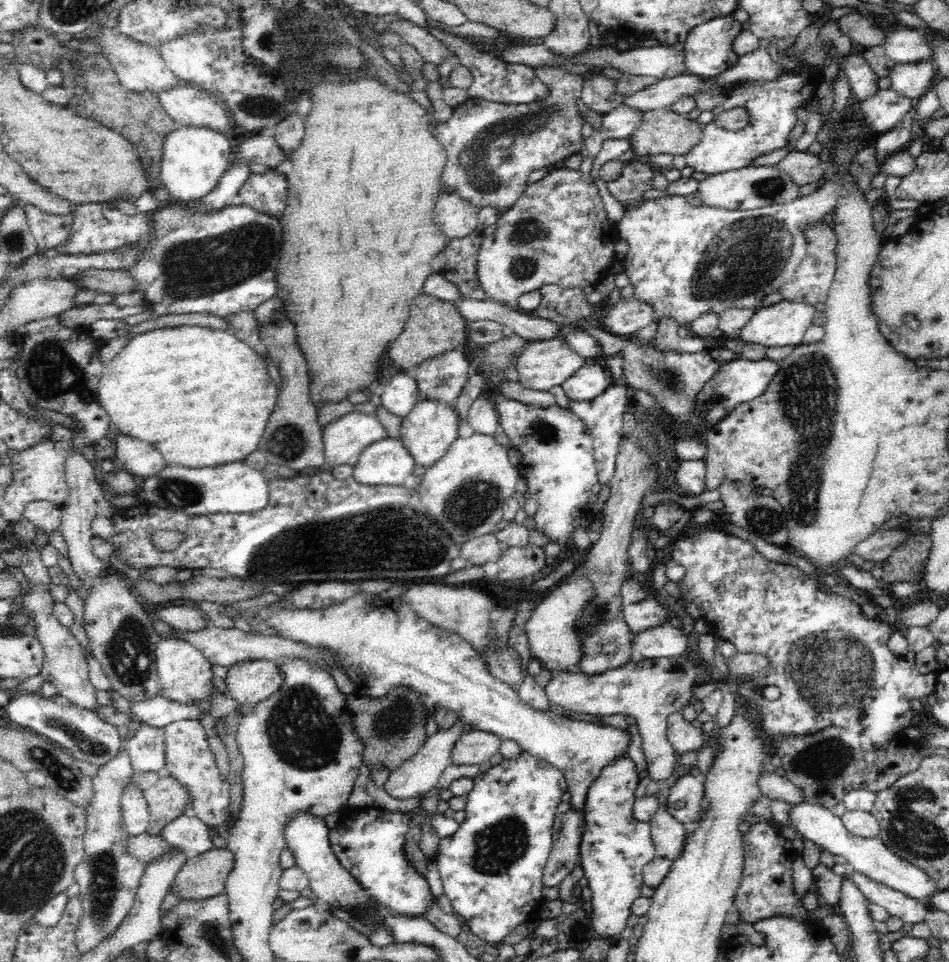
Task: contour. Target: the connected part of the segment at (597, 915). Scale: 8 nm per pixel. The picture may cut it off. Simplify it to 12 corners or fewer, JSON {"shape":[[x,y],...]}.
{"shape":[[628,756],[602,769],[582,814],[579,862],[597,937],[621,939],[651,826],[632,816]]}

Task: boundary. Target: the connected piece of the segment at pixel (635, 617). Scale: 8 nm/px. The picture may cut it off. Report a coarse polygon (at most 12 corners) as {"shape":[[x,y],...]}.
{"shape":[[654,596],[626,605],[623,617],[638,636],[671,613]]}

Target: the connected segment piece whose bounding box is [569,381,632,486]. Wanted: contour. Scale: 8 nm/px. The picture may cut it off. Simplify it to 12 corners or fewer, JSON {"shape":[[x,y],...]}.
{"shape":[[611,383],[569,409],[593,436],[600,485],[615,474],[632,389]]}

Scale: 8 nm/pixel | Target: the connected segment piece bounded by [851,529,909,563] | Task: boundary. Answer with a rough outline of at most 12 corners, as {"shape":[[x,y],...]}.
{"shape":[[880,529],[851,553],[882,562],[909,532]]}

